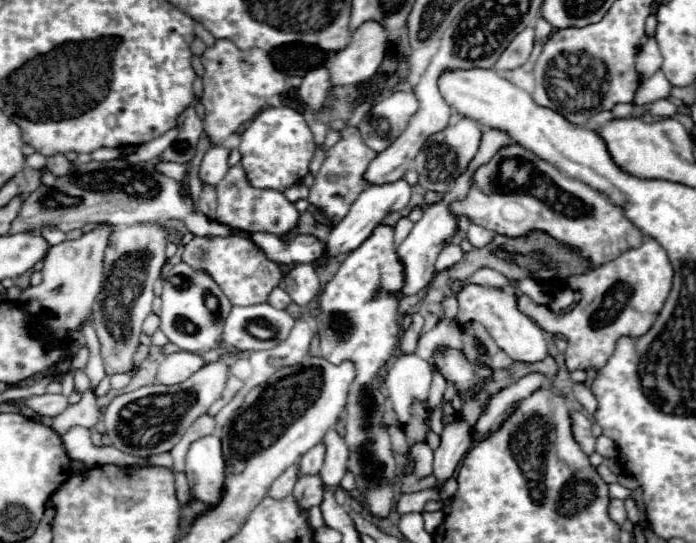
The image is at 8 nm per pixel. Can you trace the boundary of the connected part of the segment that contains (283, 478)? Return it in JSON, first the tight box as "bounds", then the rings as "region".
{"bounds":[269,464,297,498],"region":[[[297,464],[289,466],[269,488],[269,496],[271,498],[285,498],[287,494],[291,494],[293,484],[297,482]]]}

